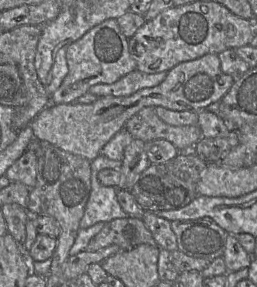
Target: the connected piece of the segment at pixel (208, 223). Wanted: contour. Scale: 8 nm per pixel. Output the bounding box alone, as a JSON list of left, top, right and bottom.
[171,218,228,262]

